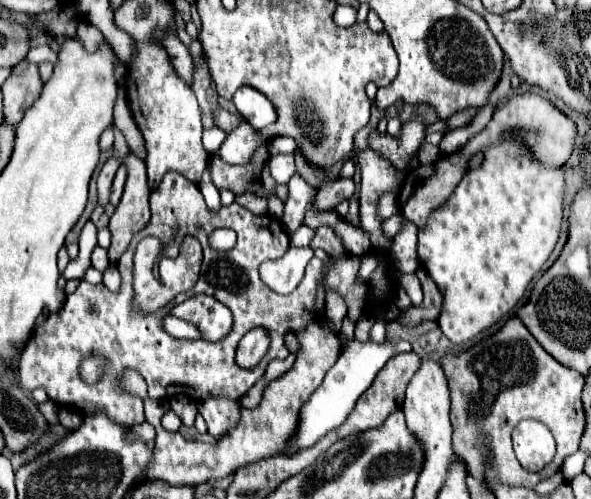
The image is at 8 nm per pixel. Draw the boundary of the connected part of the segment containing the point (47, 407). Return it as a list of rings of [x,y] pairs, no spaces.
[[[46,400],[46,402],[42,402],[42,404],[38,404],[38,410],[42,412],[42,416],[50,422],[50,424],[54,424],[56,422],[56,404],[54,402],[50,402],[50,400]]]

